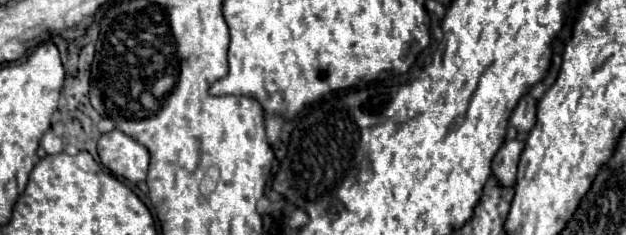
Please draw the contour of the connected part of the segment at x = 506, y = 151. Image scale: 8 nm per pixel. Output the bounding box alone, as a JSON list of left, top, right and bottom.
[493,139,525,185]

